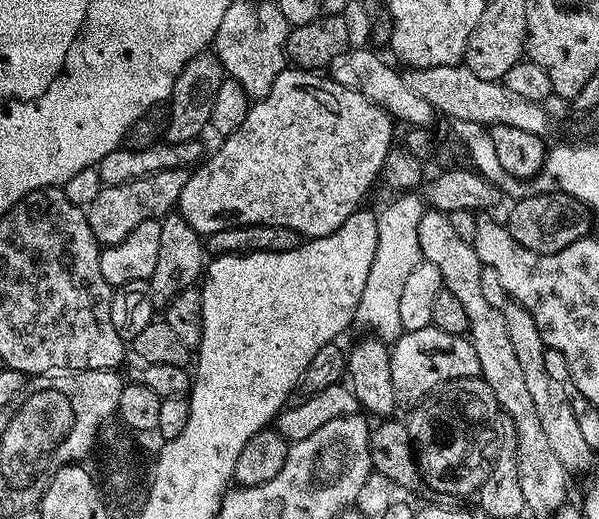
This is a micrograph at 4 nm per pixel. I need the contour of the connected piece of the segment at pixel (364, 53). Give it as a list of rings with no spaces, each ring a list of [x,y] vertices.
[[[349,48],[332,62],[330,67],[330,77],[340,85],[344,85],[354,92],[361,93],[368,101],[380,106],[393,119],[408,122],[409,127],[426,126],[431,127],[434,111],[431,104],[422,100],[422,96],[408,87],[404,80],[404,75],[398,69],[395,70],[388,62],[383,62],[372,50],[355,50]]]

